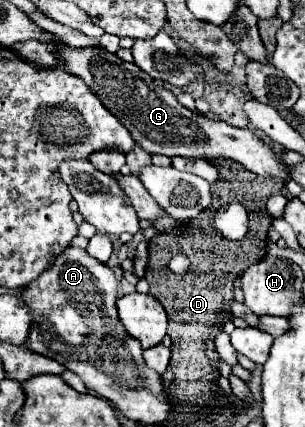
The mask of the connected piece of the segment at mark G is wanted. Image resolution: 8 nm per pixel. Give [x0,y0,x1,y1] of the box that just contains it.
[55,44,289,180]

